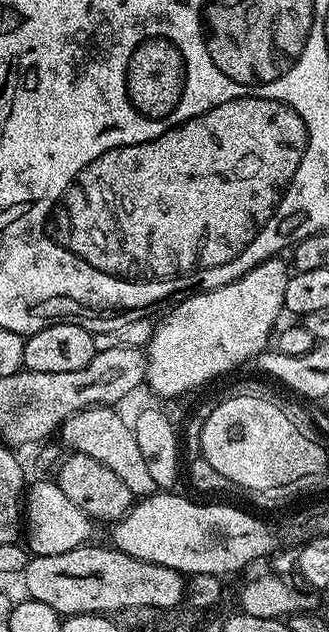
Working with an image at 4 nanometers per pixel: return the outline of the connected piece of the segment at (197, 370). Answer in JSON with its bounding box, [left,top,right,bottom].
[144,256,291,400]

